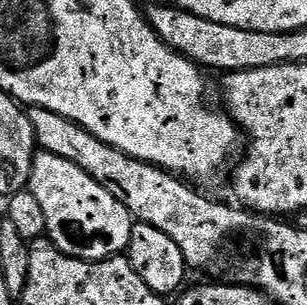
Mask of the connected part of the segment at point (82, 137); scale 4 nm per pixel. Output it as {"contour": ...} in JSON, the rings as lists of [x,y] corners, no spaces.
{"contour":[[[30,107],[28,113],[40,151],[59,154],[59,158],[75,162],[79,170],[95,178],[99,186],[103,186],[114,198],[123,202],[134,221],[155,226],[155,230],[163,230],[163,234],[167,234],[167,238],[171,238],[171,242],[175,242],[175,246],[183,250],[183,258],[190,269],[205,268],[208,264],[215,263],[225,239],[248,226],[250,217],[240,207],[228,208],[225,204],[208,200],[203,193],[188,188],[193,186],[174,173],[123,154],[107,142],[95,138],[95,134],[91,134],[83,126],[42,108]]]}

